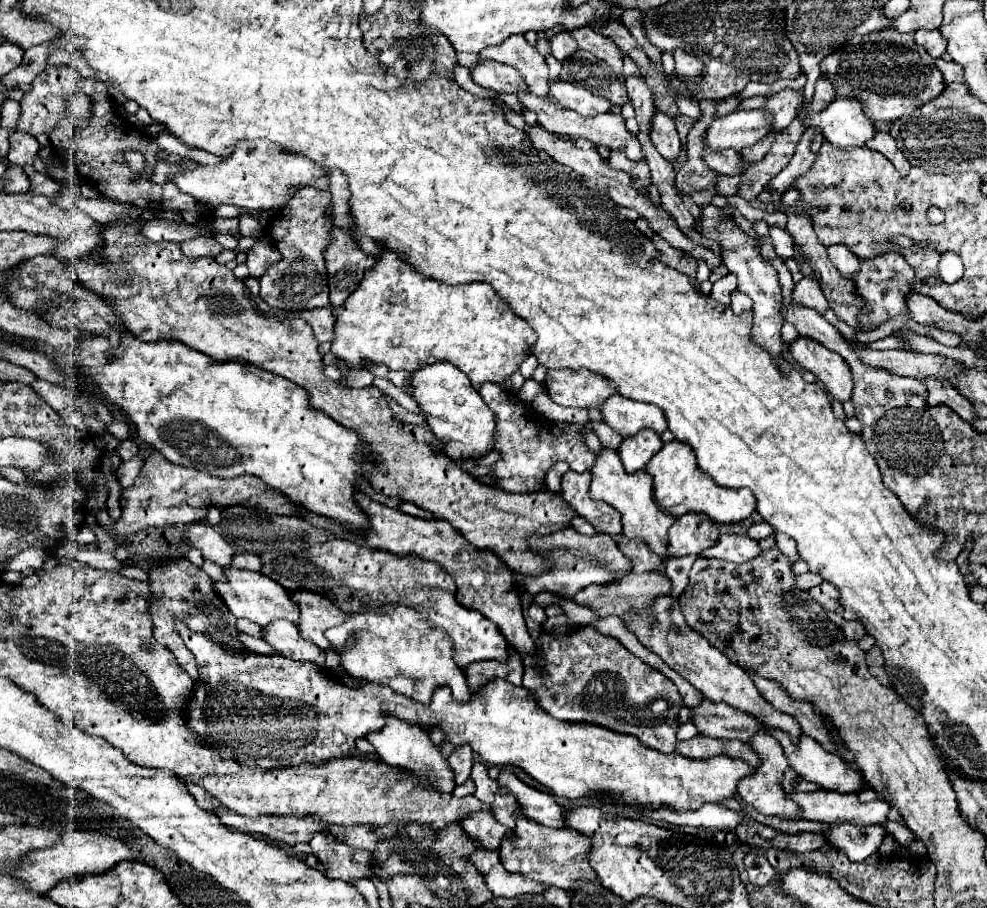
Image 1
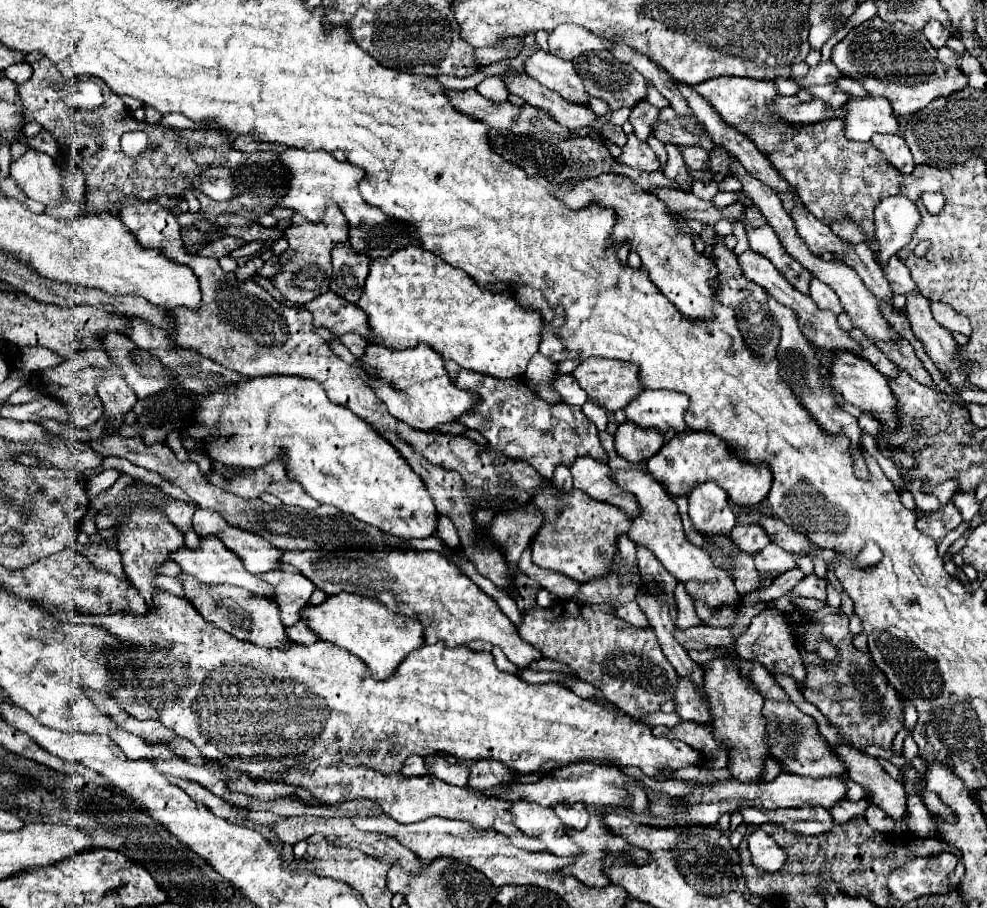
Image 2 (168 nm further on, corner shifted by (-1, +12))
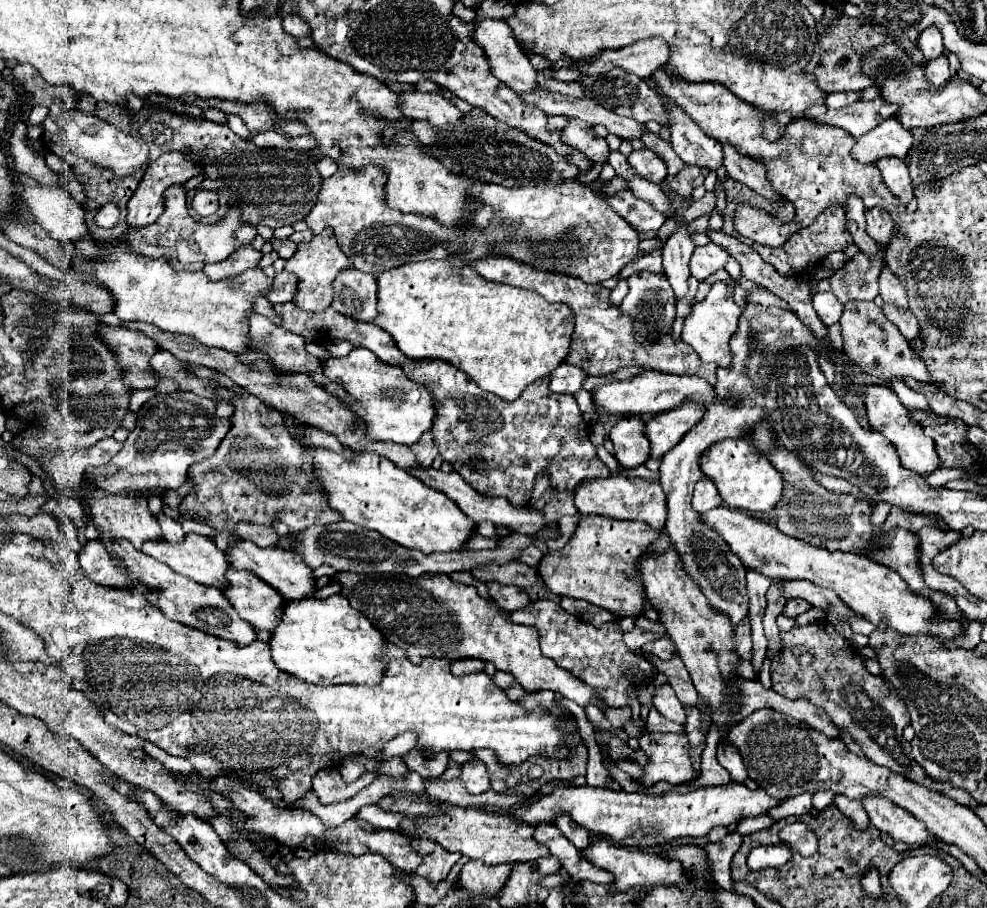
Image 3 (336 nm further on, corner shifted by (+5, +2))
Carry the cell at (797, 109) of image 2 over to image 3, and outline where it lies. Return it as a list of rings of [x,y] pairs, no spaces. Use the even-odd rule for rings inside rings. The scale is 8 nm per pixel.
[[[876,98],[872,102],[854,102],[840,110],[830,110],[826,106],[812,106],[808,114],[812,114],[812,118],[816,118],[818,124],[838,126],[848,134],[852,134],[854,138],[858,138],[868,130],[876,128],[884,118],[896,116],[896,110],[898,106]]]

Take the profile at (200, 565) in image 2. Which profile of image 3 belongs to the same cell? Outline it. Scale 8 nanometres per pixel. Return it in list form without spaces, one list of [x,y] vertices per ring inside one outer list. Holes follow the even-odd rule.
[[[188,534],[184,538],[184,542],[180,544],[168,544],[166,540],[162,542],[144,542],[142,546],[142,552],[164,562],[166,566],[170,566],[176,574],[182,574],[182,576],[188,576],[192,578],[194,582],[200,582],[200,584],[206,584],[206,586],[216,586],[222,590],[222,586],[228,586],[228,580],[224,578],[226,574],[226,568],[228,568],[228,562],[226,562],[226,556],[222,550],[216,548],[216,544],[206,538],[206,536],[200,536],[200,534]]]

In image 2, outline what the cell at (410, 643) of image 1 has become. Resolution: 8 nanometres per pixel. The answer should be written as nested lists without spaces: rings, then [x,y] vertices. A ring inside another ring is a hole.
[[[348,592],[332,594],[318,606],[304,606],[300,612],[300,620],[304,620],[306,626],[320,640],[330,642],[358,656],[372,670],[372,676],[376,680],[386,680],[388,676],[392,676],[394,668],[398,668],[398,664],[412,650],[424,644],[422,638],[424,628],[418,620],[398,616],[396,612],[390,612],[390,608],[386,608],[382,602],[374,598],[348,594]]]

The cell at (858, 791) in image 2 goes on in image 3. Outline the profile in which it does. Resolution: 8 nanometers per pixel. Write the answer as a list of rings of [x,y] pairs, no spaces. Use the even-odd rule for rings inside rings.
[[[816,792],[814,794],[814,798],[812,798],[812,804],[814,804],[814,808],[816,810],[824,810],[824,808],[828,808],[828,806],[832,806],[834,804],[834,794],[832,792]]]

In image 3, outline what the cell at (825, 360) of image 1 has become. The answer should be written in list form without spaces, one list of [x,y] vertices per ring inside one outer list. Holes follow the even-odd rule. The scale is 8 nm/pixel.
[[[870,384],[870,386],[862,388],[860,398],[864,402],[864,408],[866,408],[866,414],[868,414],[866,418],[868,418],[870,426],[872,426],[872,430],[884,434],[892,442],[892,446],[896,448],[896,454],[898,454],[904,468],[914,470],[914,472],[918,472],[922,476],[926,476],[926,474],[930,474],[930,472],[934,472],[938,468],[938,458],[936,458],[932,438],[924,436],[920,424],[910,422],[908,410],[900,404],[900,400],[896,398],[896,394],[890,388]]]

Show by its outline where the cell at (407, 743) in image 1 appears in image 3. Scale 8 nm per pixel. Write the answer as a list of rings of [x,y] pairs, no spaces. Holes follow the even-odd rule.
[[[480,760],[462,764],[460,780],[464,782],[464,786],[470,794],[482,794],[482,792],[490,790],[490,776],[488,776],[486,766]]]

